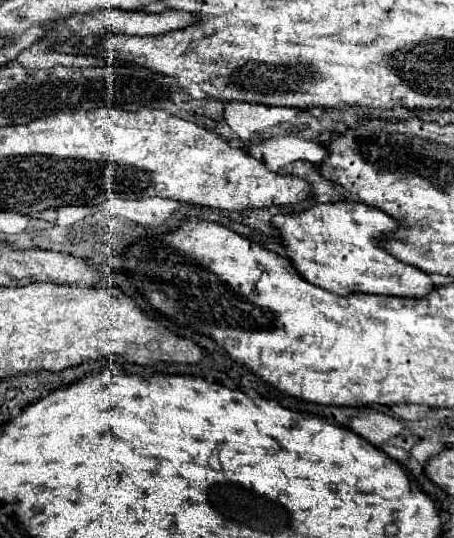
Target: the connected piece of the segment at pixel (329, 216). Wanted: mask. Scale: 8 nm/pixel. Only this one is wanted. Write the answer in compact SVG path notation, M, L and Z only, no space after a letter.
M361 202L317 204L295 214L273 216L273 224L281 230L287 256L303 278L333 294L369 292L399 298L423 298L435 284L429 274L411 264L403 264L385 250L383 236L397 232L399 222L381 210Z

